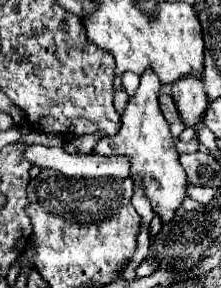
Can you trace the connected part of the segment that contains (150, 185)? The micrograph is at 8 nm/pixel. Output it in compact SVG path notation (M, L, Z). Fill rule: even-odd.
M148 68L140 76L140 86L136 94L128 100L126 110L122 114L122 128L116 136L104 138L94 146L96 154L102 156L128 156L132 162L132 178L134 182L142 182L146 186L146 196L152 202L152 208L164 220L172 220L174 212L180 208L182 200L186 198L186 174L178 164L178 152L174 146L174 136L168 128L168 122L162 116L158 94L160 94L160 80L154 70Z

